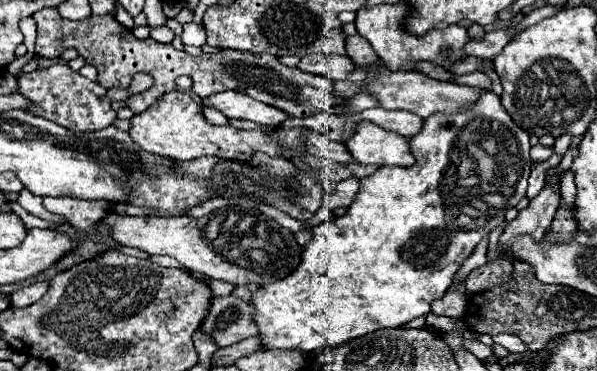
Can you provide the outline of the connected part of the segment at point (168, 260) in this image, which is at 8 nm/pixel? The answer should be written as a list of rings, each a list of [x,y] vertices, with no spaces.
[[[151,255],[150,260],[162,267],[179,268],[184,271],[188,271],[189,273],[192,273],[189,269],[186,269],[186,267],[178,263],[178,261],[176,261],[176,259],[172,257]]]

